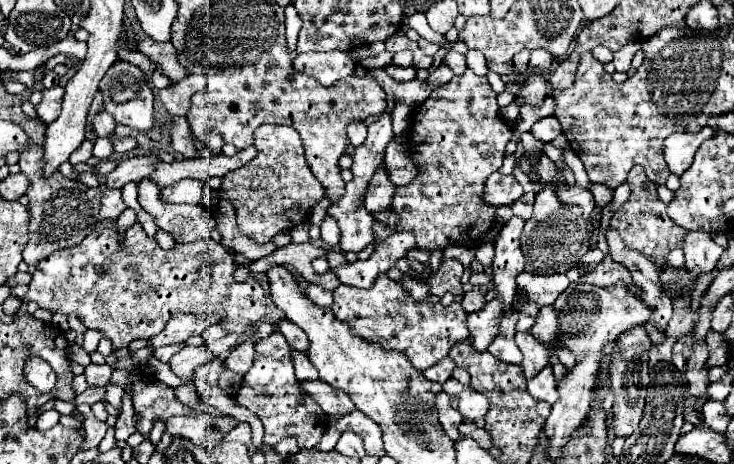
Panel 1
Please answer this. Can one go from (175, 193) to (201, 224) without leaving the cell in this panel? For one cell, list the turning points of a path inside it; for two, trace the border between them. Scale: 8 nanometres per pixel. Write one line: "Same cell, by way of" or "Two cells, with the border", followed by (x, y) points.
Two cells, with the border (161, 188), (159, 196), (161, 196), (162, 201), (165, 201), (167, 204), (201, 204)

